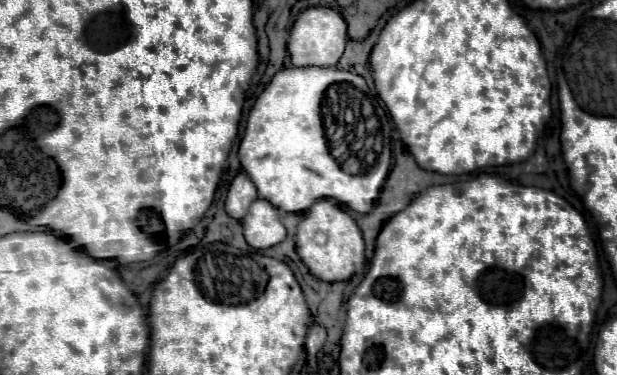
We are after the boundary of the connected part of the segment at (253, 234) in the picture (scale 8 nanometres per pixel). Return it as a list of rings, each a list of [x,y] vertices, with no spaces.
[[[256,199],[248,215],[242,219],[246,243],[254,249],[268,249],[286,239],[286,229],[280,223],[278,209],[266,199]]]

